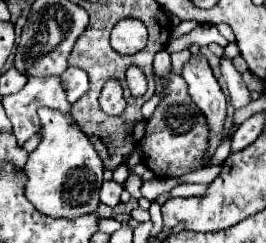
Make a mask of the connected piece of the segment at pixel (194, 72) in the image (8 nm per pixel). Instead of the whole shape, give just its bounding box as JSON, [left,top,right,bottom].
[181,52,227,142]

